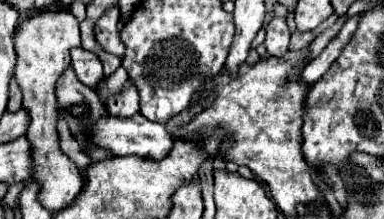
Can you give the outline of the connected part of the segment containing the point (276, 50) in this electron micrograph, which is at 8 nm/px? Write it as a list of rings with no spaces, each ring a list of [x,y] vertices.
[[[274,17],[266,27],[264,45],[268,49],[268,55],[282,57],[288,51],[288,43],[290,43],[290,31],[286,21],[282,17]]]

